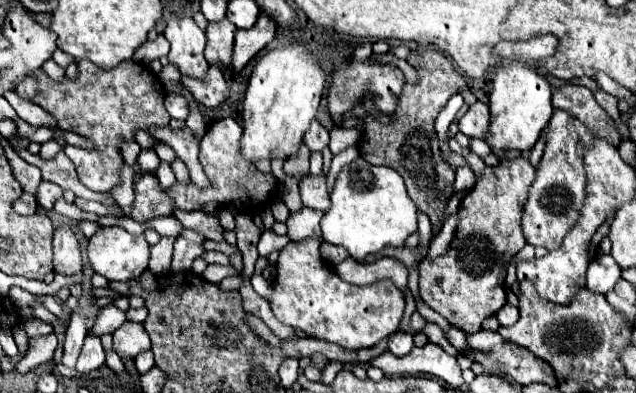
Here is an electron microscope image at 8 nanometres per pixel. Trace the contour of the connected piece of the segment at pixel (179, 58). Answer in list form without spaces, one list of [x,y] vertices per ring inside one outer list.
[[[174,18],[164,30],[166,40],[170,42],[168,62],[188,78],[204,78],[208,62],[204,60],[206,36],[196,26],[192,18]]]

